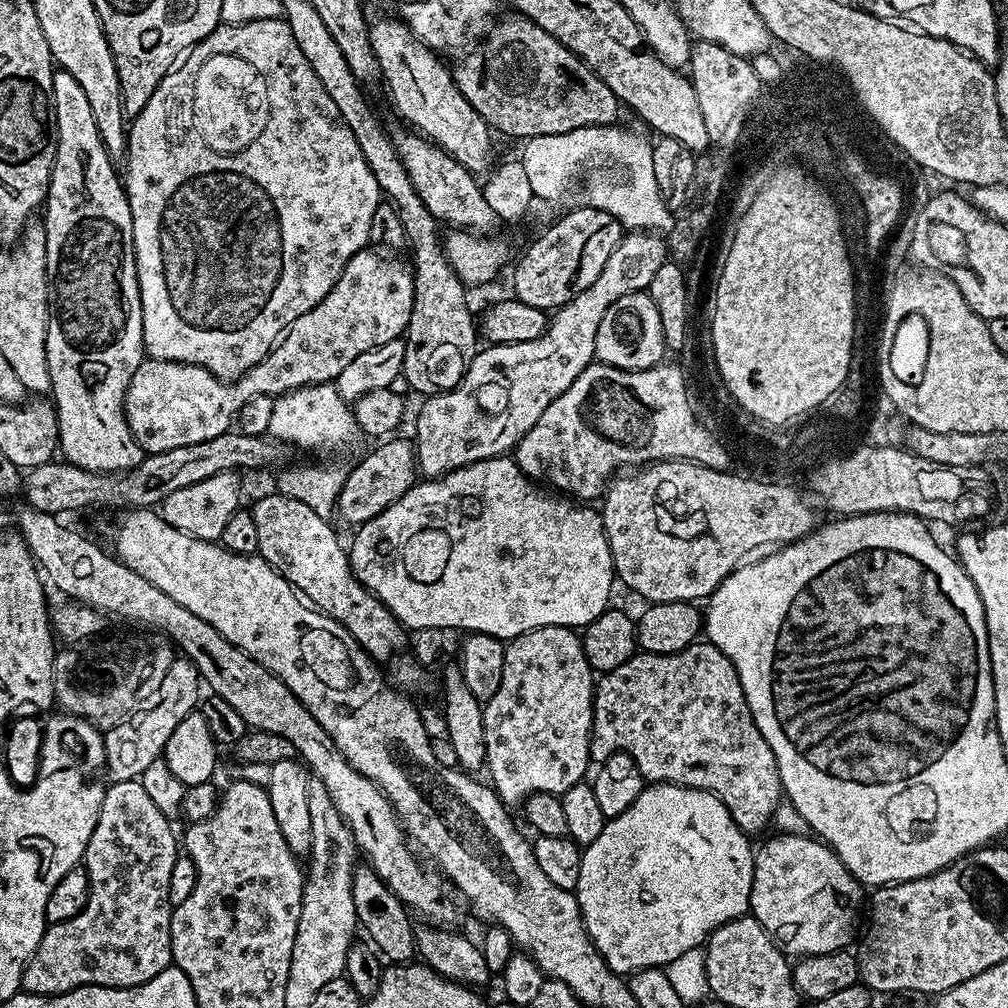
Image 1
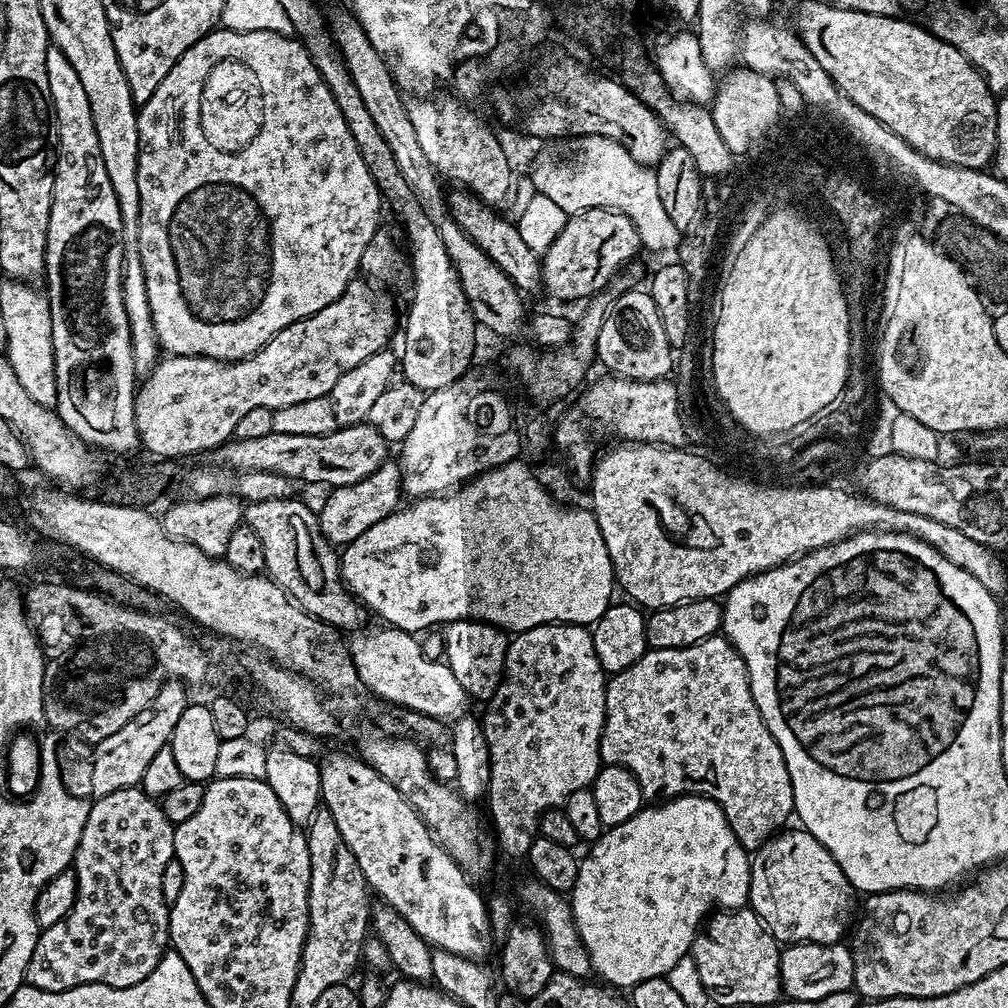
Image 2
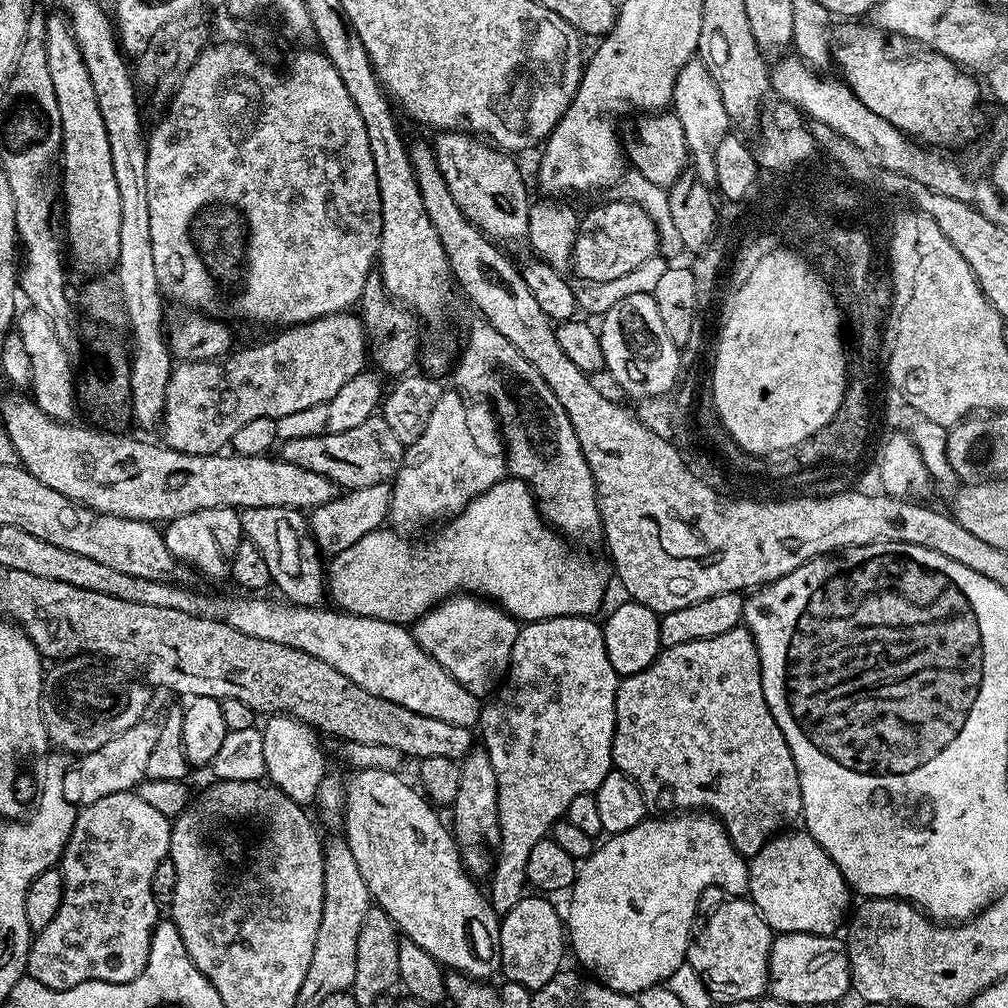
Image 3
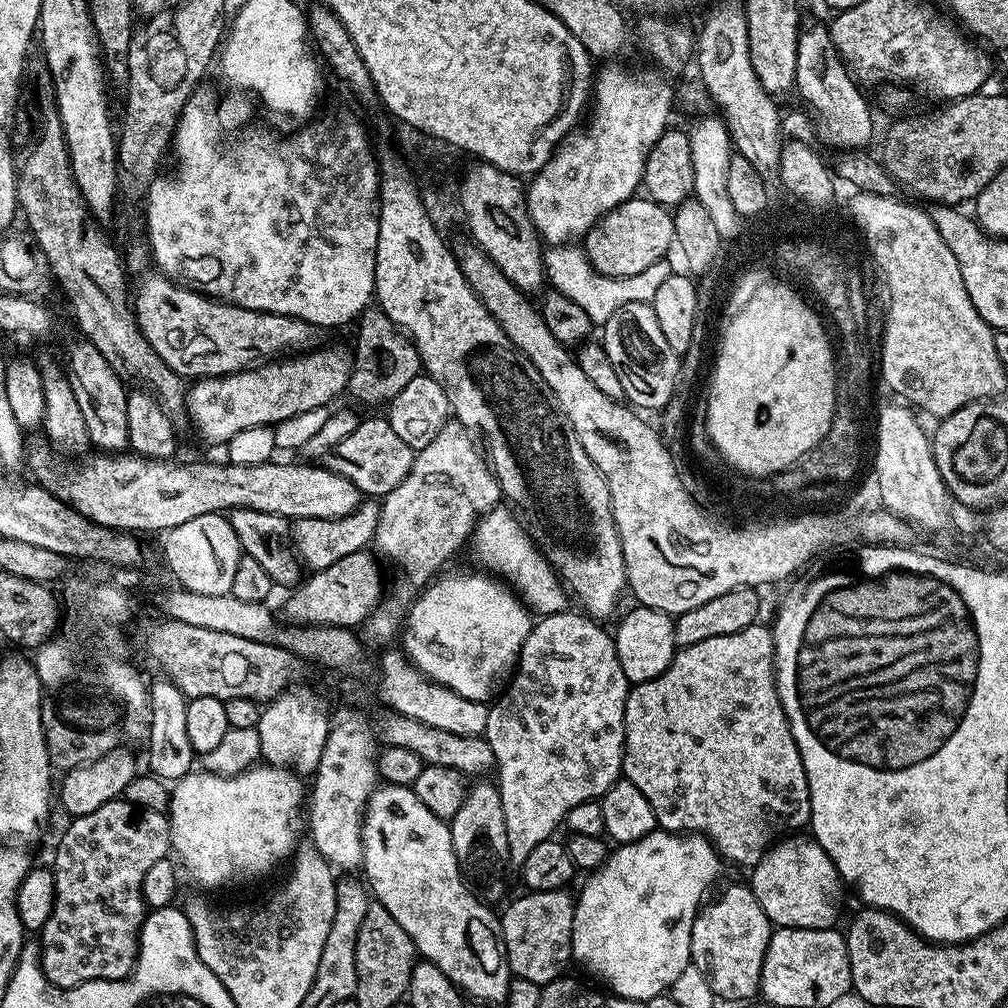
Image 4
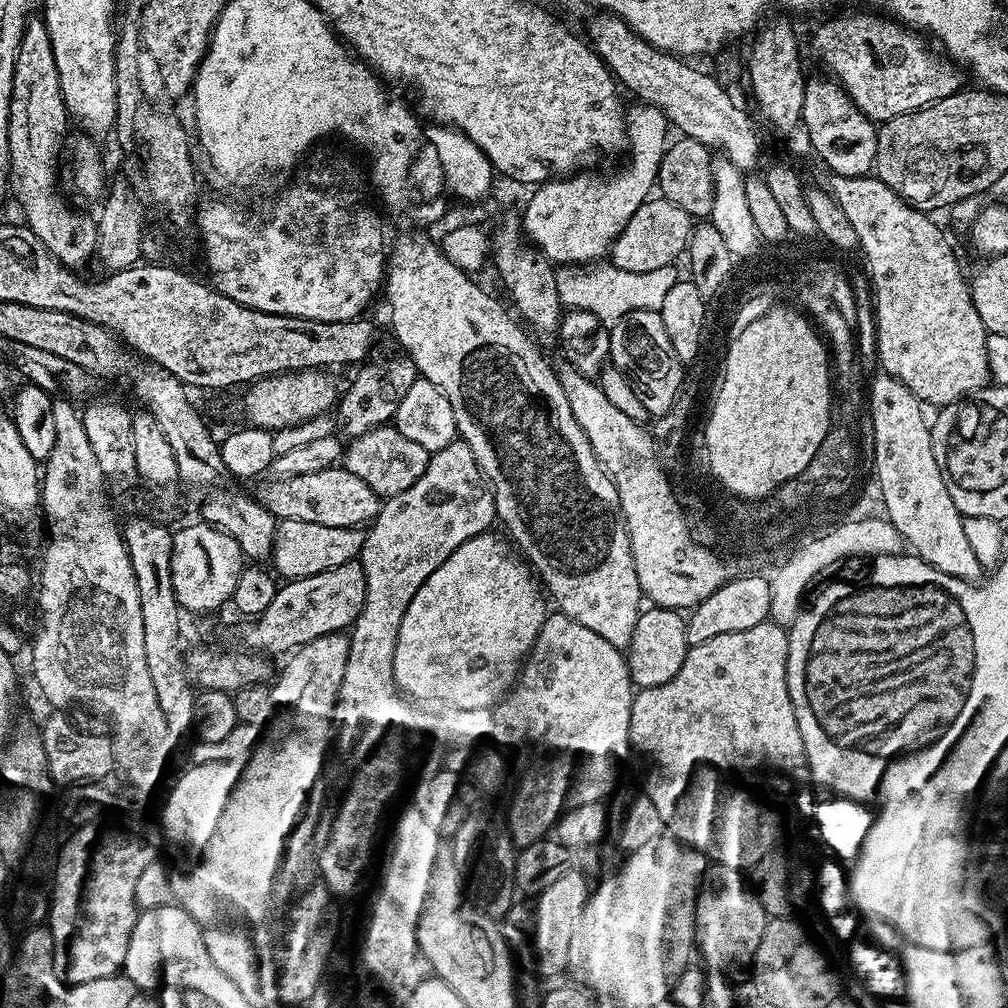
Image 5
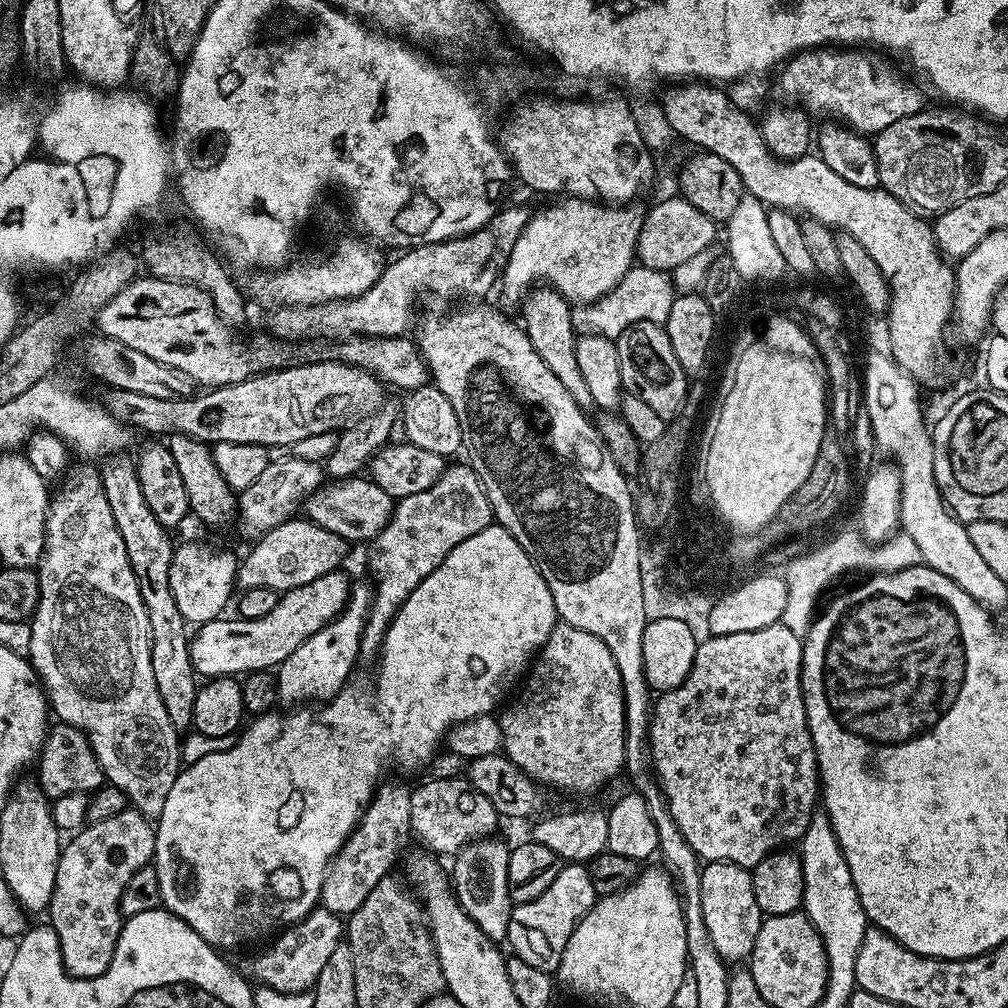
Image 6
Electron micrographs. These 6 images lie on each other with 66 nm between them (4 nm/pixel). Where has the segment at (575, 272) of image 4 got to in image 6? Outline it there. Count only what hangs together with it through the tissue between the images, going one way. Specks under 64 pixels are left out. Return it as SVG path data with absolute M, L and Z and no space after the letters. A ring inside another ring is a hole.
M638 264L629 268L626 275L602 299L579 307L573 315L572 326L584 332L593 330L612 339L616 339L626 326L636 321L652 321L662 326L669 317L675 295L675 284L668 272Z

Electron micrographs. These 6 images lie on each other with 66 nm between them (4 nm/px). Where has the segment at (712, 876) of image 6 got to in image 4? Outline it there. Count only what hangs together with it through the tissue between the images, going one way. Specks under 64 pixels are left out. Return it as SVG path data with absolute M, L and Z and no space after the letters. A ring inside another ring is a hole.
M747 883L732 884L713 904L705 903L696 913L690 934L692 964L702 970L721 1001L748 1000L760 991L762 962L774 931L758 898Z

